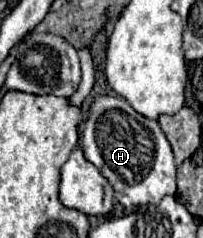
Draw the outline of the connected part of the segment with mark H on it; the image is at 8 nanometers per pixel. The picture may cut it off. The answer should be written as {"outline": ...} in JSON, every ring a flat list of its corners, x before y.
{"outline":[[104,95,96,99,90,107,90,115,82,133,82,151,90,163,94,163,100,173,108,179,108,183,116,191,118,203,124,207,148,206,148,203,158,203,166,195,176,195,176,165,170,143,162,133,158,121,152,121,140,113,136,113,130,103,120,95]]}

